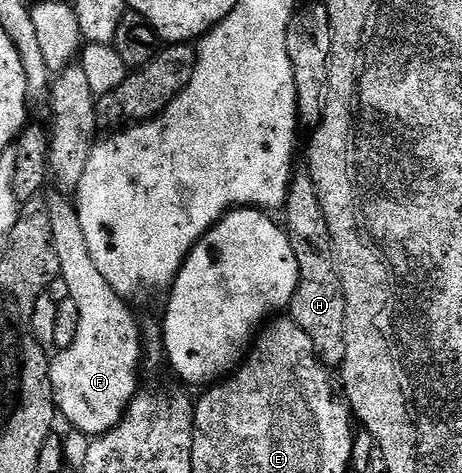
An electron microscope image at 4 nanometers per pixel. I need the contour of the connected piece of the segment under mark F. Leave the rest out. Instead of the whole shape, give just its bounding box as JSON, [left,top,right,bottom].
[46,190,145,438]

